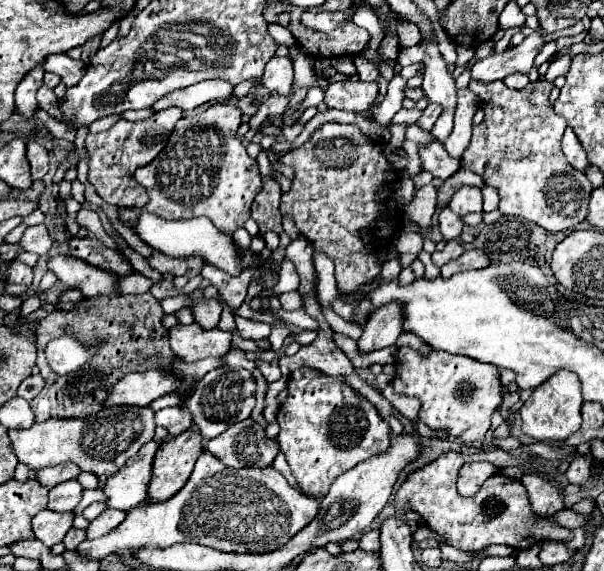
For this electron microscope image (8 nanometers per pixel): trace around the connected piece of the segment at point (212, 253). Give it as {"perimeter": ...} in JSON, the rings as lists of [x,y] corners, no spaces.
{"perimeter":[[[143,212],[139,216],[139,222],[135,226],[135,232],[139,234],[139,238],[147,246],[151,246],[151,248],[155,248],[155,250],[159,250],[159,252],[163,252],[167,256],[191,256],[191,254],[199,254],[209,264],[215,264],[217,268],[221,268],[221,270],[225,270],[229,274],[241,274],[245,268],[251,268],[251,266],[255,266],[255,264],[261,262],[259,258],[251,256],[251,252],[247,252],[245,258],[241,260],[239,254],[237,254],[237,248],[235,248],[233,240],[229,236],[221,234],[215,226],[211,226],[211,222],[207,218],[163,220],[163,218],[155,216],[155,214]]]}

